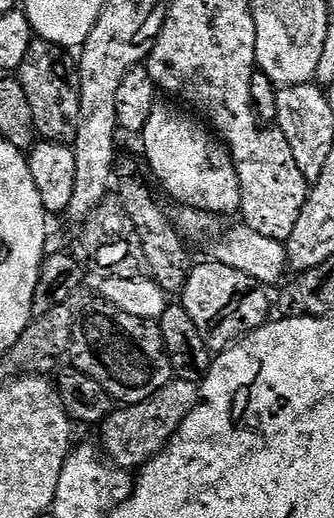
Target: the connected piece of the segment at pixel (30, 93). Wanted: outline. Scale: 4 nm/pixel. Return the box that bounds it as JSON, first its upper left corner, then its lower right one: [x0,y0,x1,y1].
[16,40,82,143]

